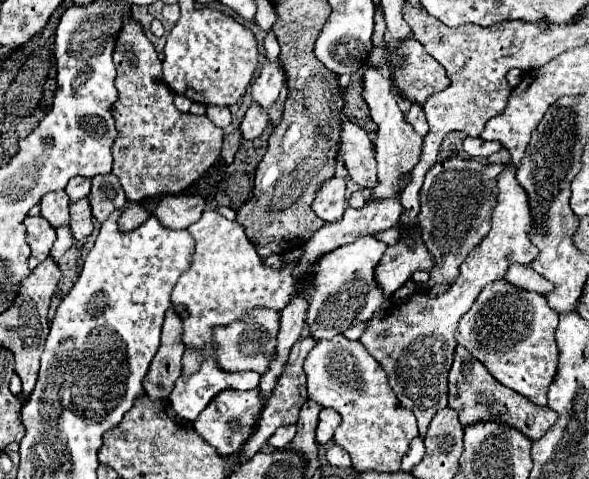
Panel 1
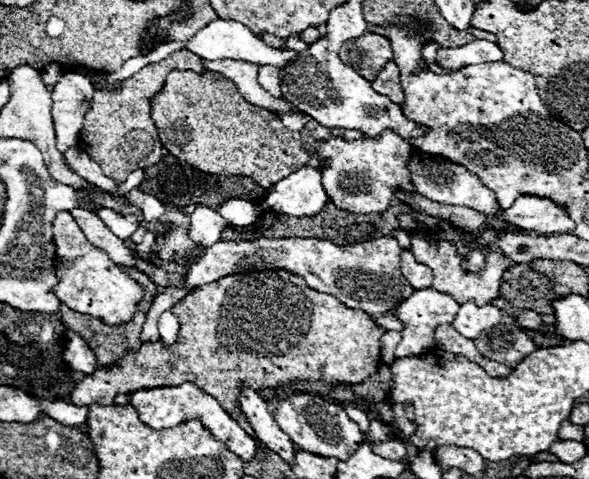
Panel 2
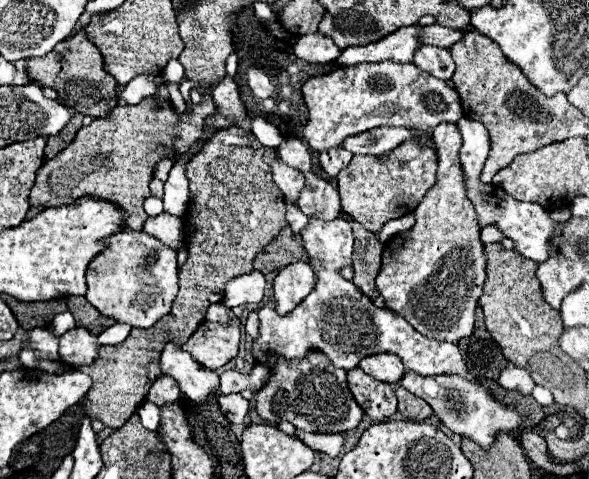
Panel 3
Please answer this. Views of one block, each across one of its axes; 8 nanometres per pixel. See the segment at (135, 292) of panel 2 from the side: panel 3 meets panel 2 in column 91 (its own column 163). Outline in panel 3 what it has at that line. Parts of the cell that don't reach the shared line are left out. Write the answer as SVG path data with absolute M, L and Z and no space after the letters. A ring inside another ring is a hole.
M144 230L138 232L118 232L106 240L102 240L106 248L92 258L92 262L86 268L86 300L98 308L104 316L114 318L116 322L126 322L134 328L150 328L154 326L162 316L170 314L172 300L178 294L178 252L166 244L162 244L158 238L146 234Z

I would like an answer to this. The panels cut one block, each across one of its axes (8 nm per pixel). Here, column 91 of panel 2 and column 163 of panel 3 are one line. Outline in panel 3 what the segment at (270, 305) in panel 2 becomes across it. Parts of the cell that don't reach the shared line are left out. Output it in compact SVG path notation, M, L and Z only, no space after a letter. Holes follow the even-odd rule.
M166 374L156 378L156 382L152 384L150 392L144 398L144 402L152 402L152 404L158 404L158 406L176 402L176 400L178 400L178 384L176 384L174 378L170 378Z

